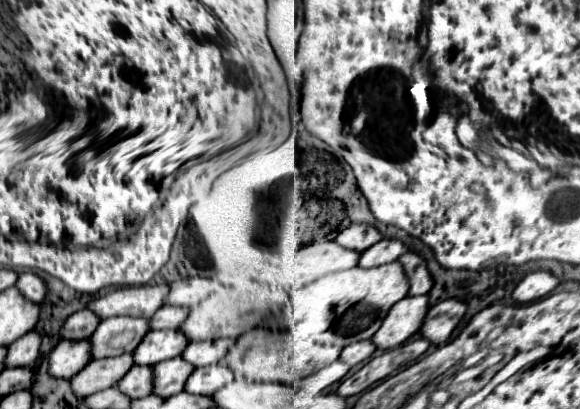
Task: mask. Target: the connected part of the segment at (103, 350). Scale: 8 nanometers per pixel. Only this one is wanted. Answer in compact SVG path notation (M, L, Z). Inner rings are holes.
M116 316L102 320L90 340L90 356L92 358L108 358L108 356L120 356L126 352L132 352L136 348L136 342L144 338L148 332L148 322L144 318L128 318L128 316Z

